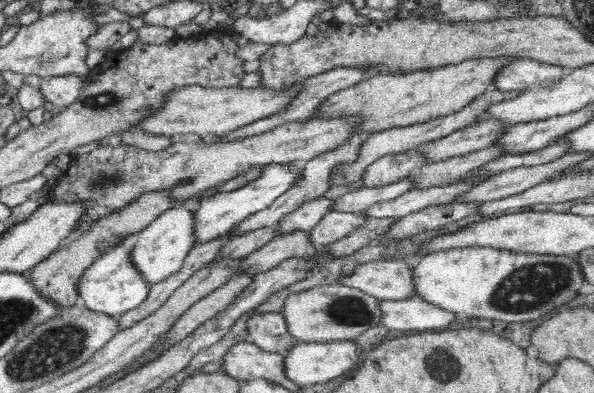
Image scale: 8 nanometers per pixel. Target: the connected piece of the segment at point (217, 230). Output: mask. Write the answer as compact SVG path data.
M293 162L289 164L264 165L259 178L246 184L243 188L232 192L213 194L209 198L200 198L196 205L193 206L195 214L194 237L197 244L231 232L251 214L256 214L261 210L265 210L265 208L269 208L281 194L289 191L289 188L293 188L292 184L301 176L301 166L302 163Z

